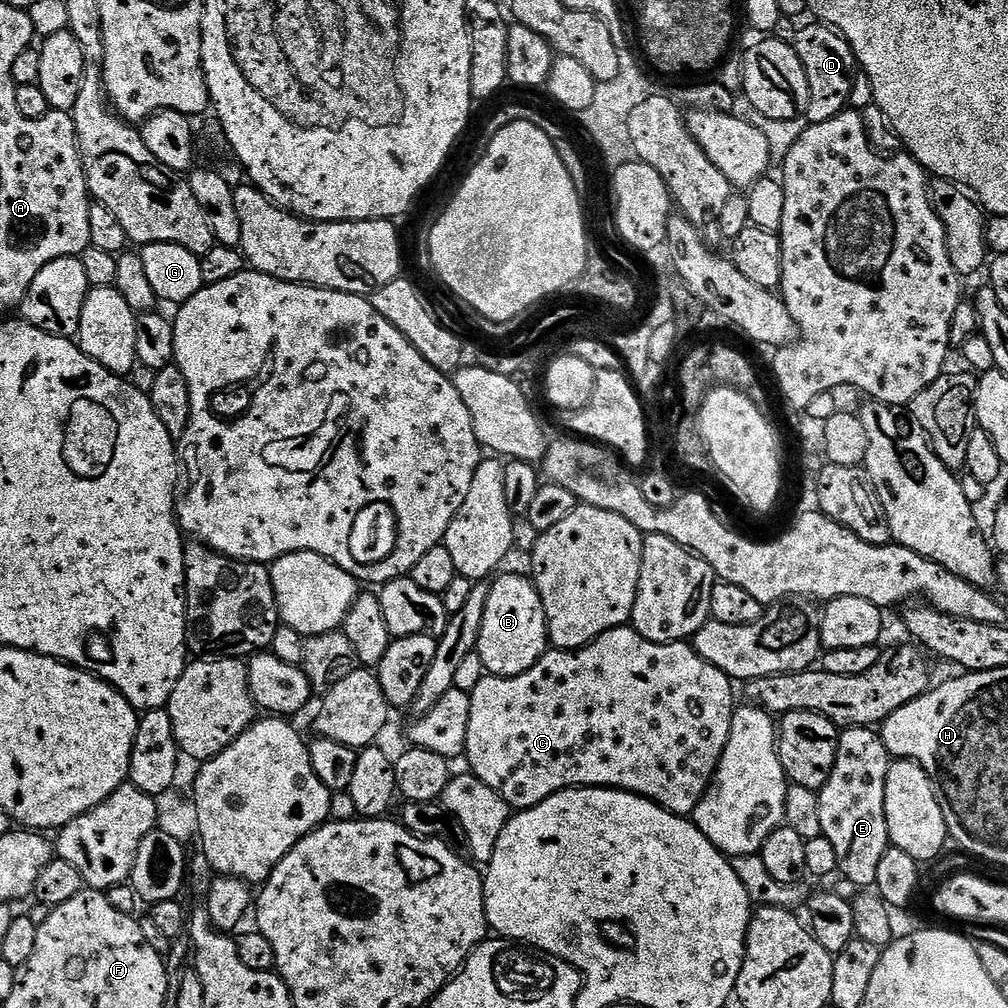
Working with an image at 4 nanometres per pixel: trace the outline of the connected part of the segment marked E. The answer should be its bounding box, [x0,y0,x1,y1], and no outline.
[818,727,890,890]

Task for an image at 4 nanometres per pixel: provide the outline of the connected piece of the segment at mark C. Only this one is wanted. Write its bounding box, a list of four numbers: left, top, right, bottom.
[464,626,734,817]

